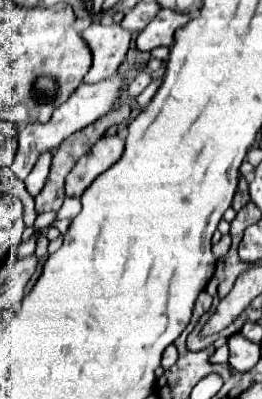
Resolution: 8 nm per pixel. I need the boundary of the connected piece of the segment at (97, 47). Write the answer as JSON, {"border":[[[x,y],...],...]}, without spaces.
{"border":[[[93,23],[83,31],[83,39],[93,51],[93,67],[85,75],[85,83],[99,83],[115,75],[119,65],[123,63],[131,33],[121,25],[99,25]]]}

